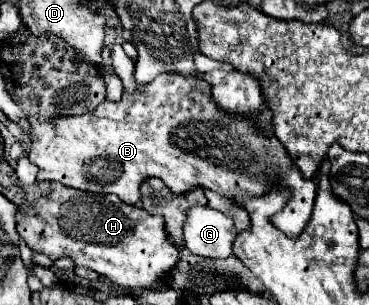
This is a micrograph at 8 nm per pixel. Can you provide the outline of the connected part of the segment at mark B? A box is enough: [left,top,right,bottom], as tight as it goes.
[27,74,317,236]

